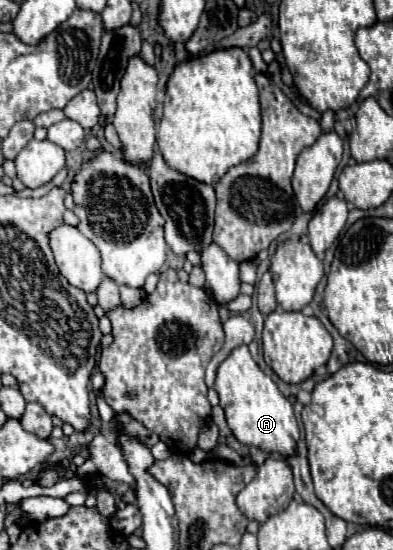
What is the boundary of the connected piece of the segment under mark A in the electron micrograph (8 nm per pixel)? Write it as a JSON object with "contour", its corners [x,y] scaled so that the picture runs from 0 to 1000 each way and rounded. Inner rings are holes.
{"contour":[[[623,625],[593,633],[588,644],[557,662],[547,713],[557,716],[557,735],[573,745],[578,775],[613,807],[659,811],[674,822],[705,822],[715,829],[746,825],[761,800],[761,775],[746,738],[710,713],[705,698],[654,665]]]}

